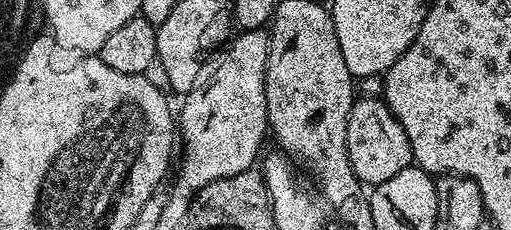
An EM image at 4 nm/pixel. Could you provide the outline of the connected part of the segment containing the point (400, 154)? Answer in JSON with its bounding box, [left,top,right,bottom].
[346,97,413,188]

